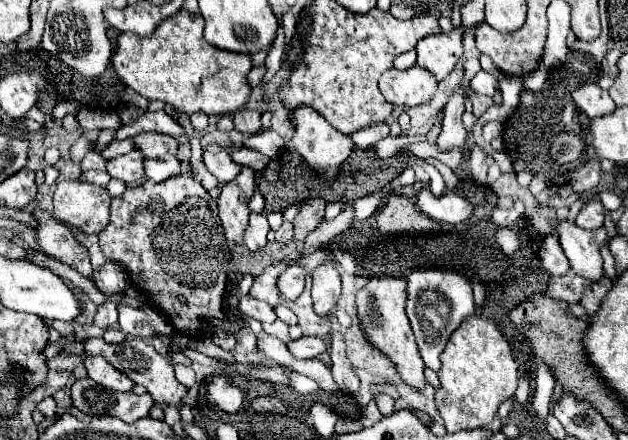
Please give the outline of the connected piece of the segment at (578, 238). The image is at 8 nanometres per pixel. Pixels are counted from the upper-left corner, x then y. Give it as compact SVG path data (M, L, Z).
M558 221L554 225L554 233L562 243L572 271L576 271L588 281L602 281L604 271L600 247L606 239L606 229L586 231L568 221Z

